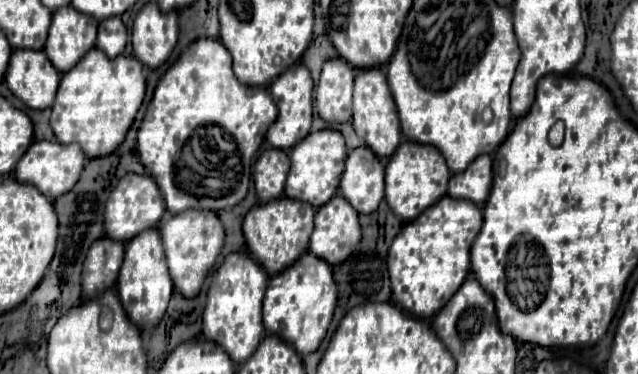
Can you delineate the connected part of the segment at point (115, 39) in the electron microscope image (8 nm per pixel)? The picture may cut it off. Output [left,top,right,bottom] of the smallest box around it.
[96,17,126,57]

